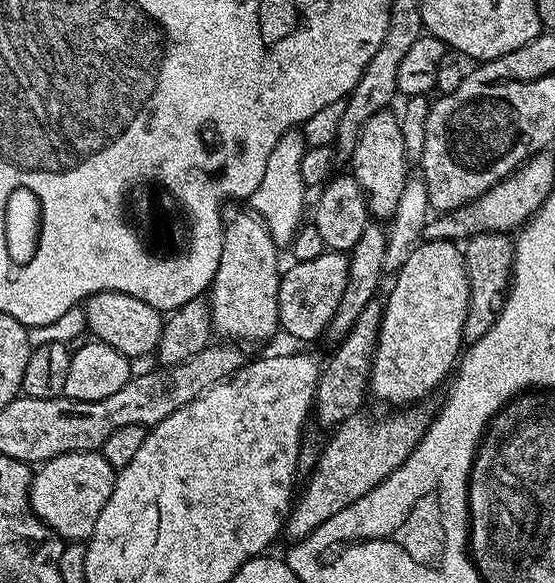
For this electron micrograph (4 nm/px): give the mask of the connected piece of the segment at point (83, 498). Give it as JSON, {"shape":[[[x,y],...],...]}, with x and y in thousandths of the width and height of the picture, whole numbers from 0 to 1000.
{"shape":[[[180,774],[114,779],[81,791],[59,810],[59,827],[52,832],[52,866],[59,870],[59,883],[68,885],[112,926],[153,930],[171,909],[171,895],[178,895],[178,882],[186,882],[186,868],[193,868],[193,854],[200,854],[205,822],[207,804]]]}

